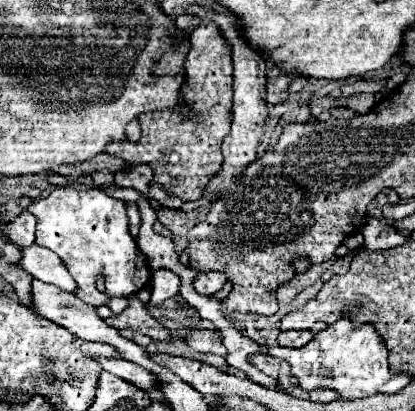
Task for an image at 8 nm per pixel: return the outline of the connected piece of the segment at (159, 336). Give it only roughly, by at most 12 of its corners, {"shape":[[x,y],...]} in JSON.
{"shape":[[138,296],[108,326],[138,330],[160,342],[170,340],[168,330],[150,316]]}

